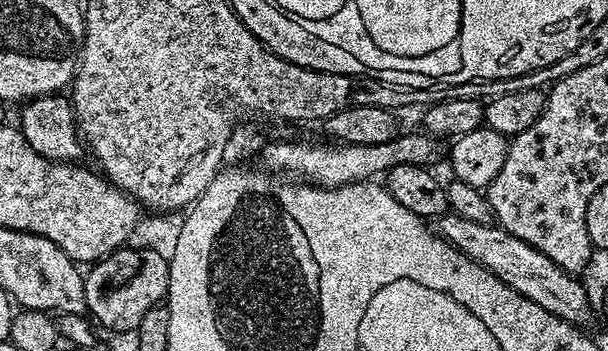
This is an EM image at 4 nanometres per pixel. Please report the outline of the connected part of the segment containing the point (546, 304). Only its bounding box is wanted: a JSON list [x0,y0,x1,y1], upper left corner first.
[436,211,590,326]

